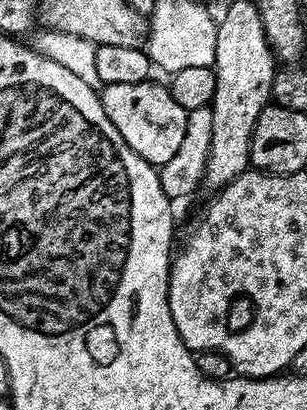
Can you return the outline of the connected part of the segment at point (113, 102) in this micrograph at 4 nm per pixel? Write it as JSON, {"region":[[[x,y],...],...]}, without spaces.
{"region":[[[151,79],[140,83],[112,83],[101,90],[102,106],[116,123],[116,131],[124,135],[124,143],[132,147],[145,161],[152,166],[160,167],[180,151],[180,143],[186,134],[187,110],[172,99],[165,84],[157,85]]]}

